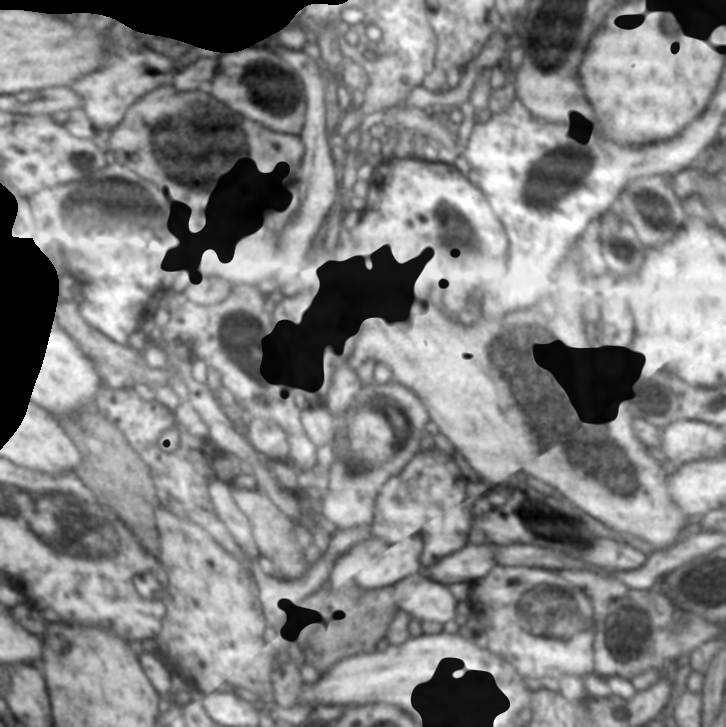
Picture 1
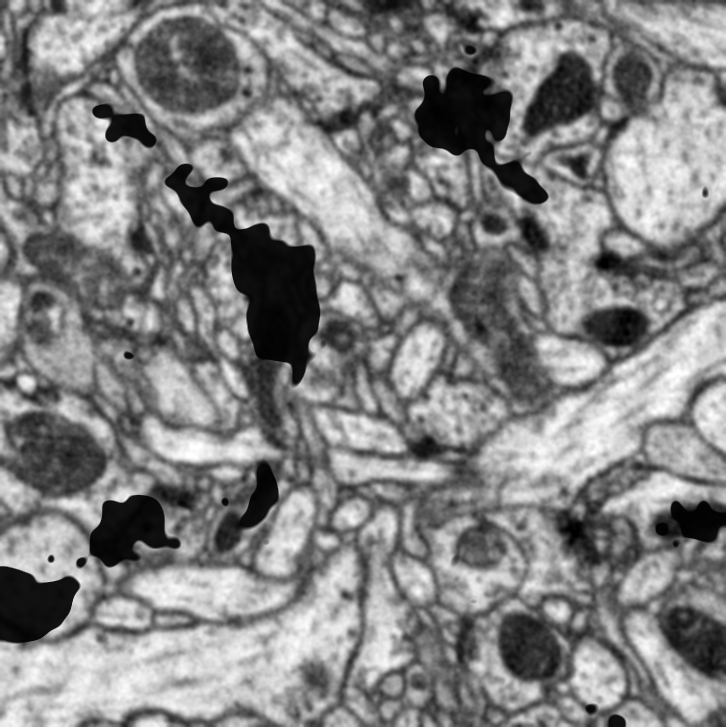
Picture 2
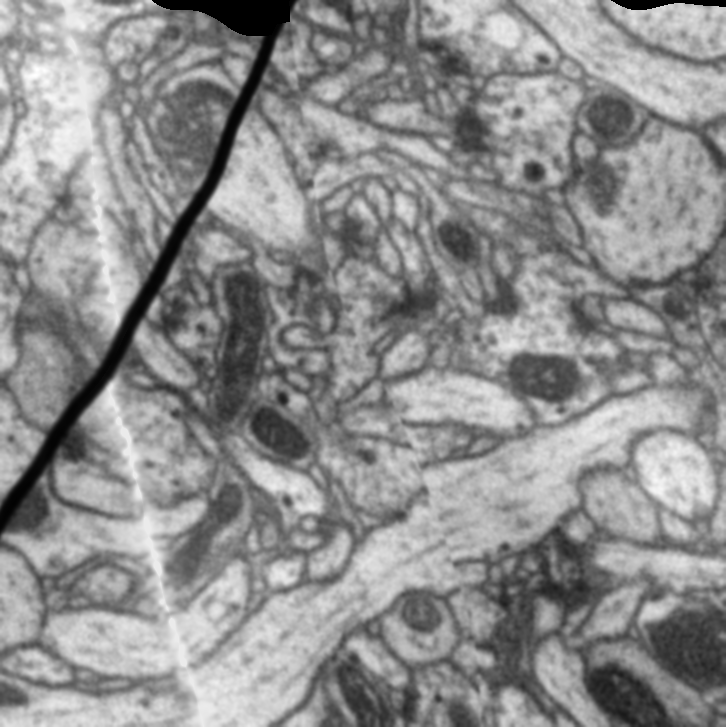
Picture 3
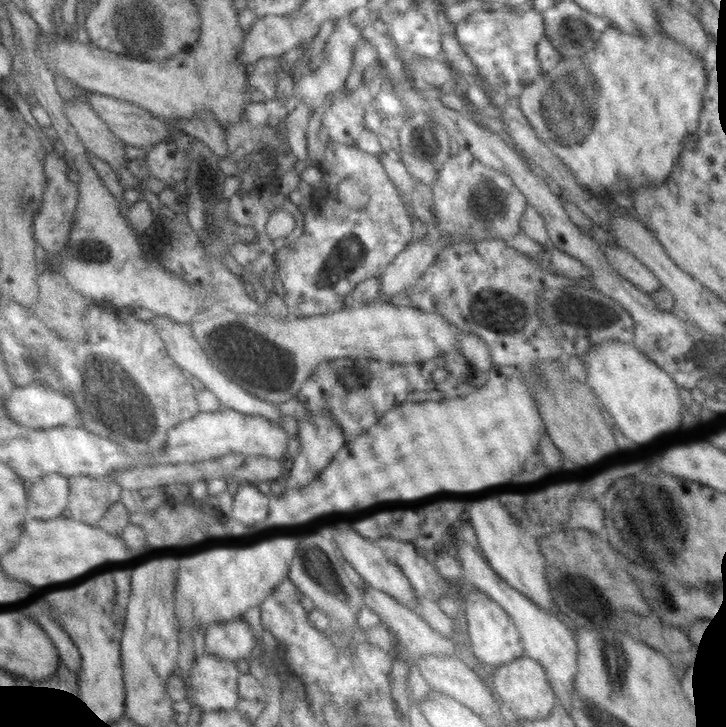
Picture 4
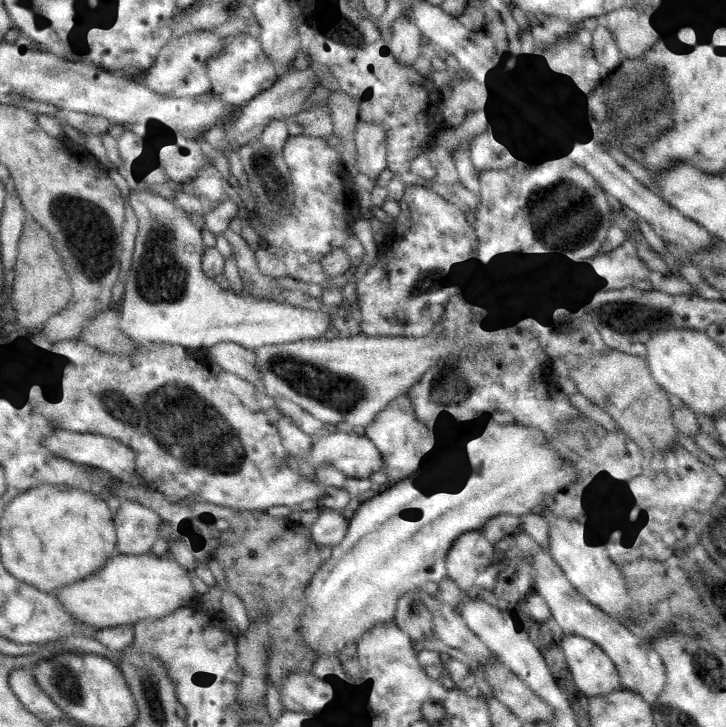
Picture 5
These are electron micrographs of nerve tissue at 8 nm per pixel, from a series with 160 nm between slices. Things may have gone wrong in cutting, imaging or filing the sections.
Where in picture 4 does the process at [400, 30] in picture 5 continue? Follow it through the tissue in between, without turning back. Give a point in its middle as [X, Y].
[337, 56]

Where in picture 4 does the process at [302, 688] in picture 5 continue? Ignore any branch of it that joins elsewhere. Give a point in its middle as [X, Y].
[233, 641]

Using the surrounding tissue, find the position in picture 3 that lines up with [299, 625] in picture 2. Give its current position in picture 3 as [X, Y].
[233, 675]

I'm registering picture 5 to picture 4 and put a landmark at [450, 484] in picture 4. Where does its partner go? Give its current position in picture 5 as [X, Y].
[530, 494]

